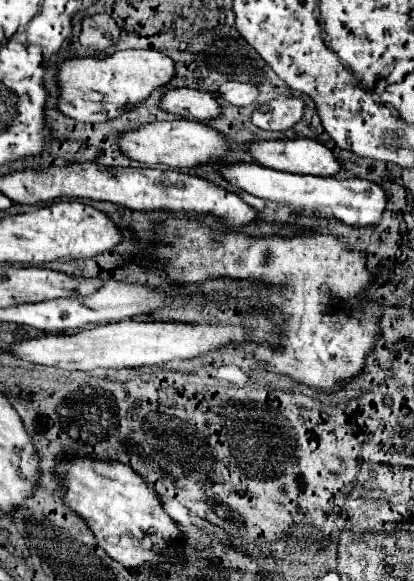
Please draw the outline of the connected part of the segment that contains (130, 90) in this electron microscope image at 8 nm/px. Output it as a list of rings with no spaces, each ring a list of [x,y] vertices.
[[[117,51],[103,59],[83,57],[59,65],[61,95],[57,107],[75,121],[105,123],[143,103],[155,89],[165,87],[175,75],[171,57],[157,51]]]

